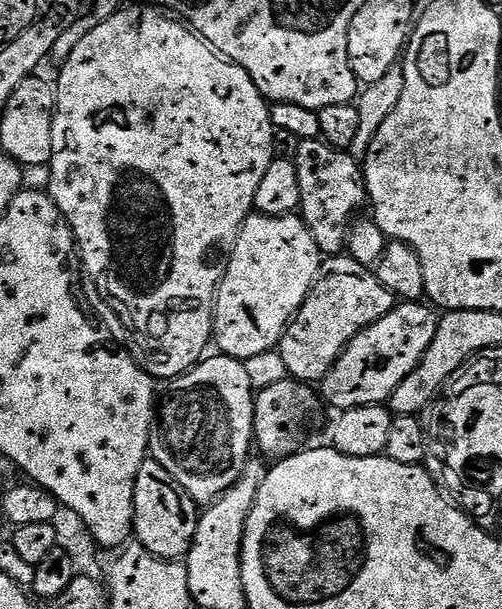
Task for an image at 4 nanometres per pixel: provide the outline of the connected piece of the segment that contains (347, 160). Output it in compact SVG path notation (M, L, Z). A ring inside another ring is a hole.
M320 139L303 141L296 146L301 208L299 216L311 231L322 254L337 255L348 246L351 230L361 208L366 208L365 175L362 166L349 152L332 149Z

